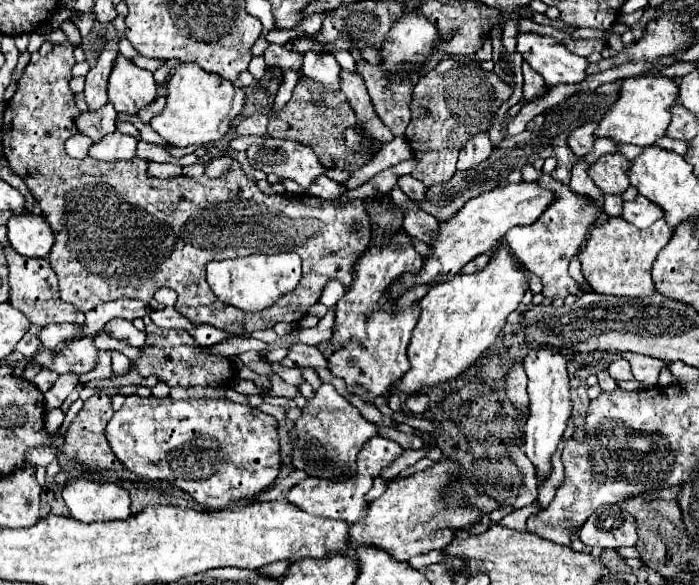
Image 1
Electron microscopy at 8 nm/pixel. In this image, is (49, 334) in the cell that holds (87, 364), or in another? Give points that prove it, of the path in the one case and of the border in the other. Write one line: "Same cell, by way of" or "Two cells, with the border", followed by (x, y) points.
Two cells, with the border (61, 346), (62, 343), (65, 343), (65, 340), (72, 340), (80, 337)

